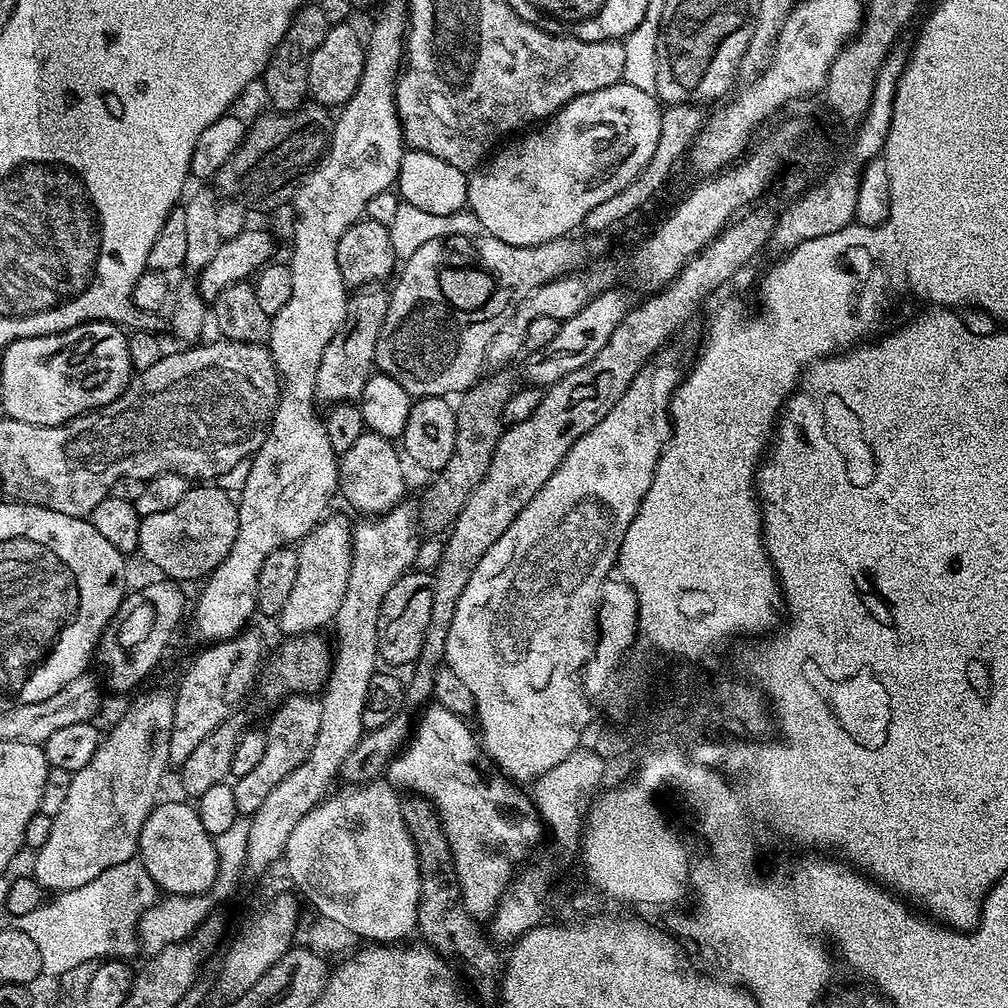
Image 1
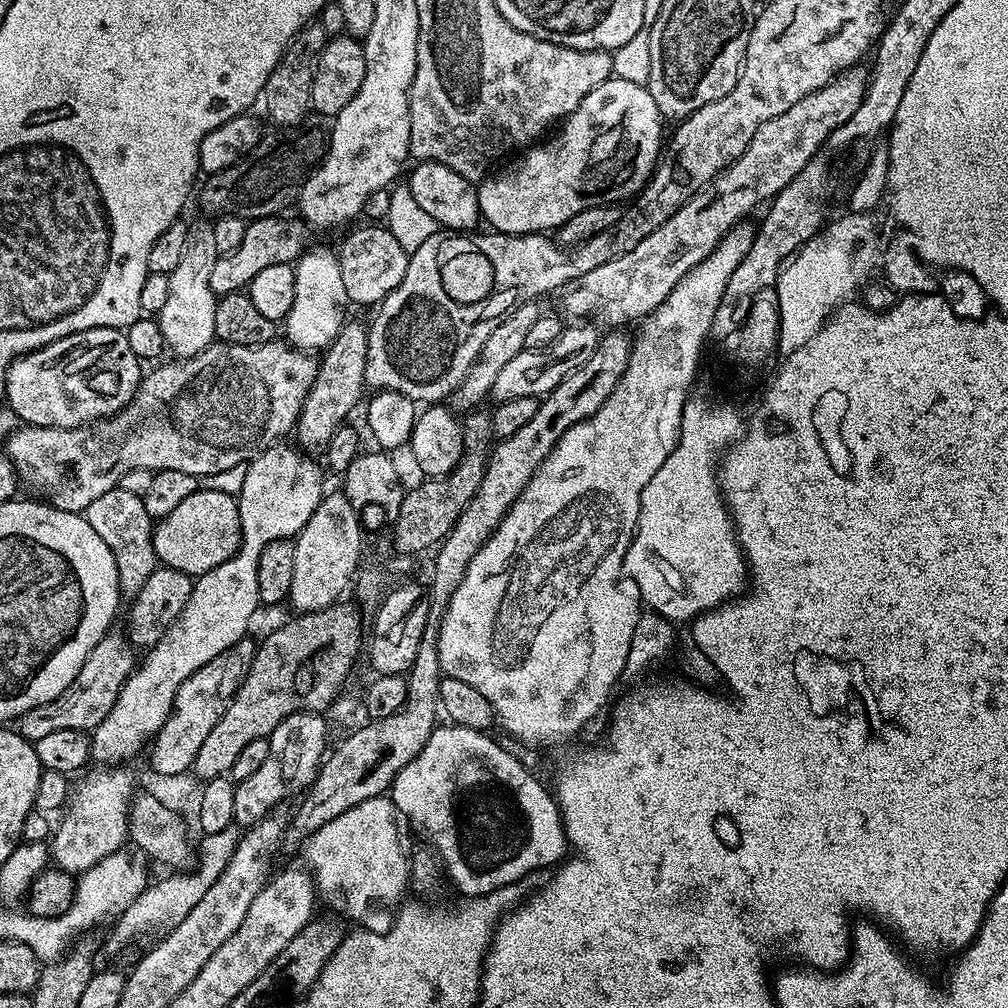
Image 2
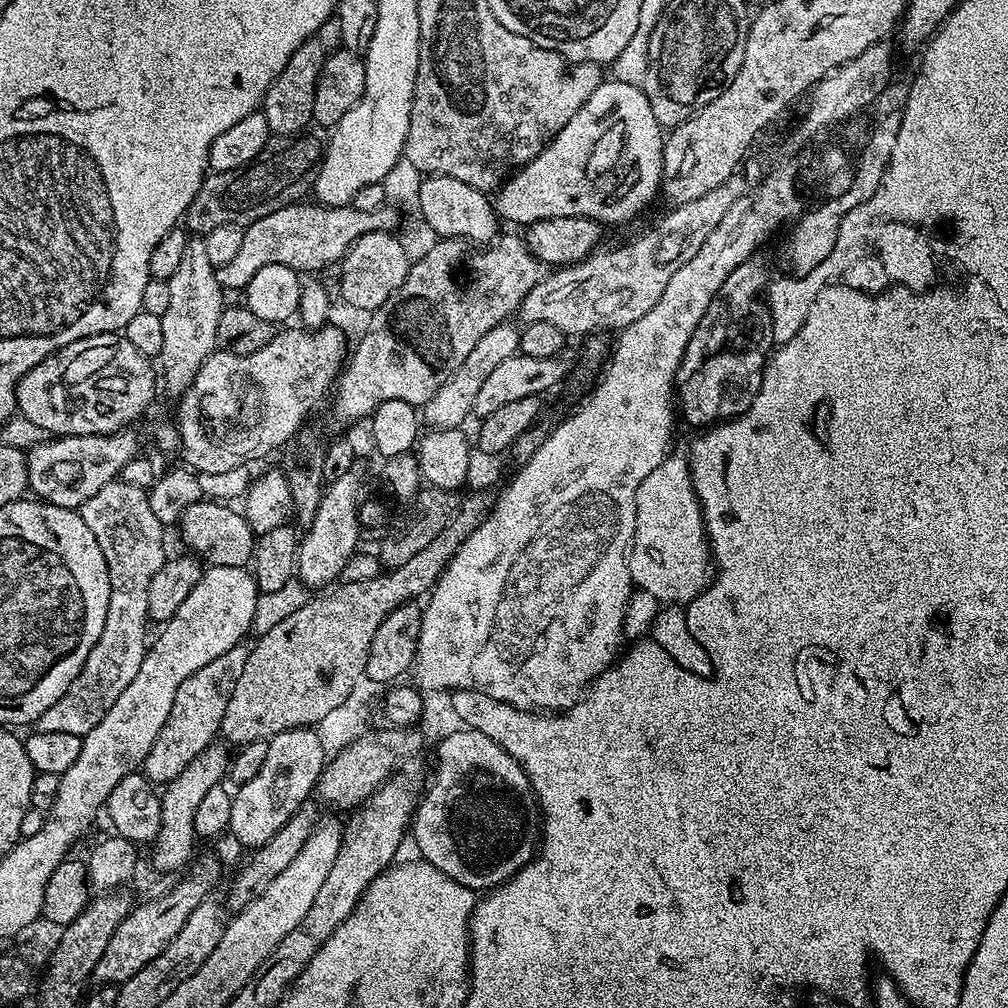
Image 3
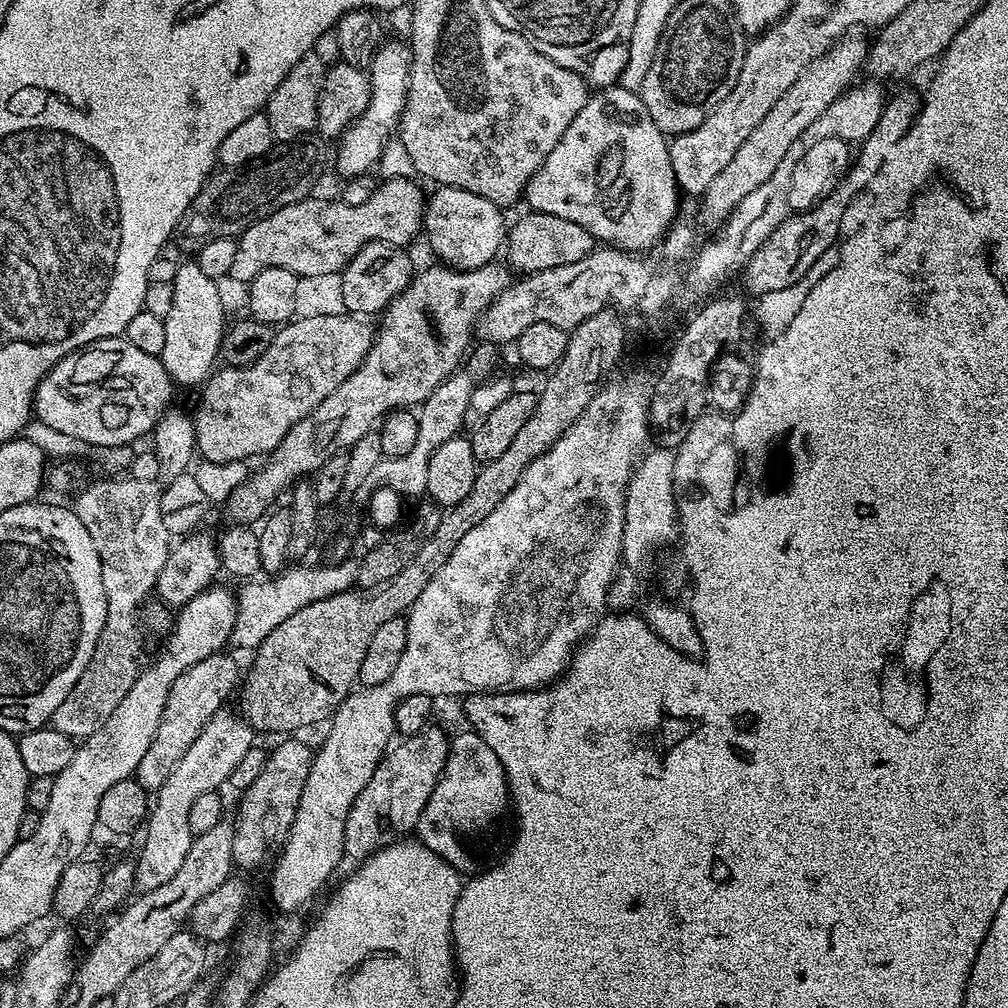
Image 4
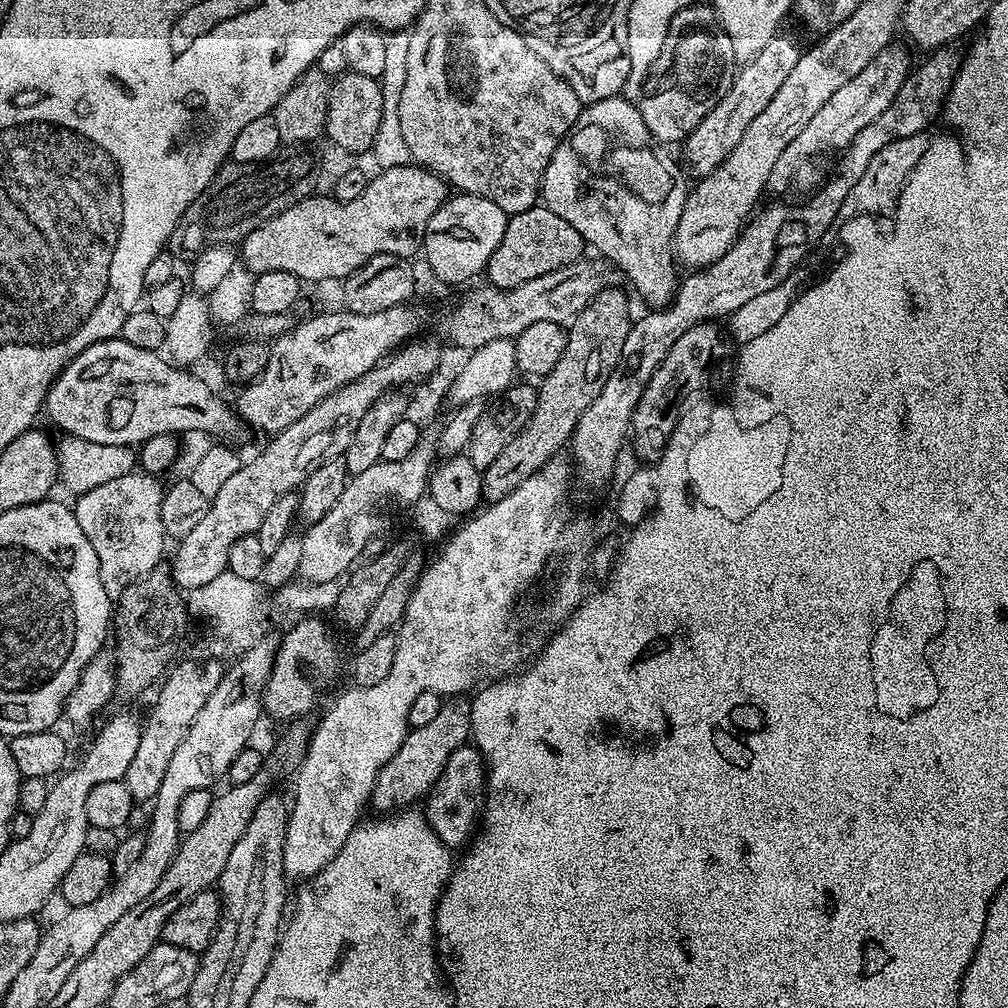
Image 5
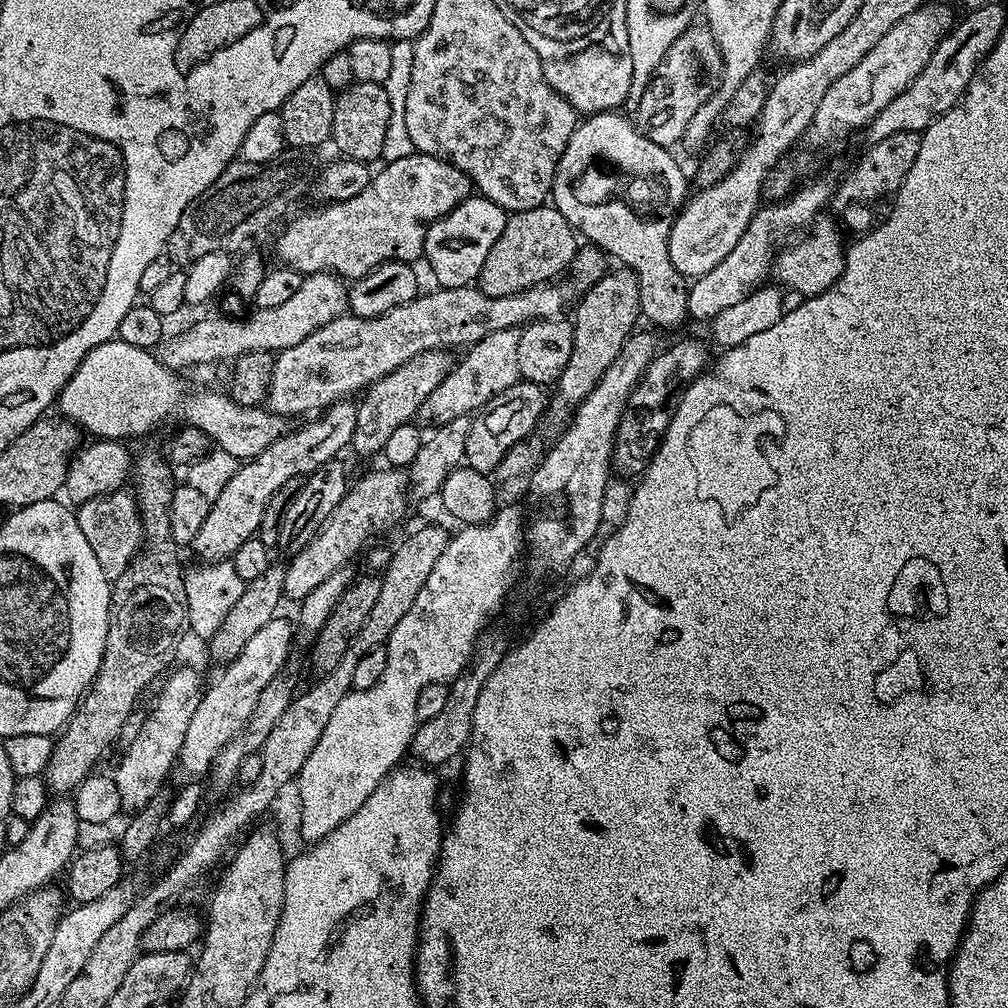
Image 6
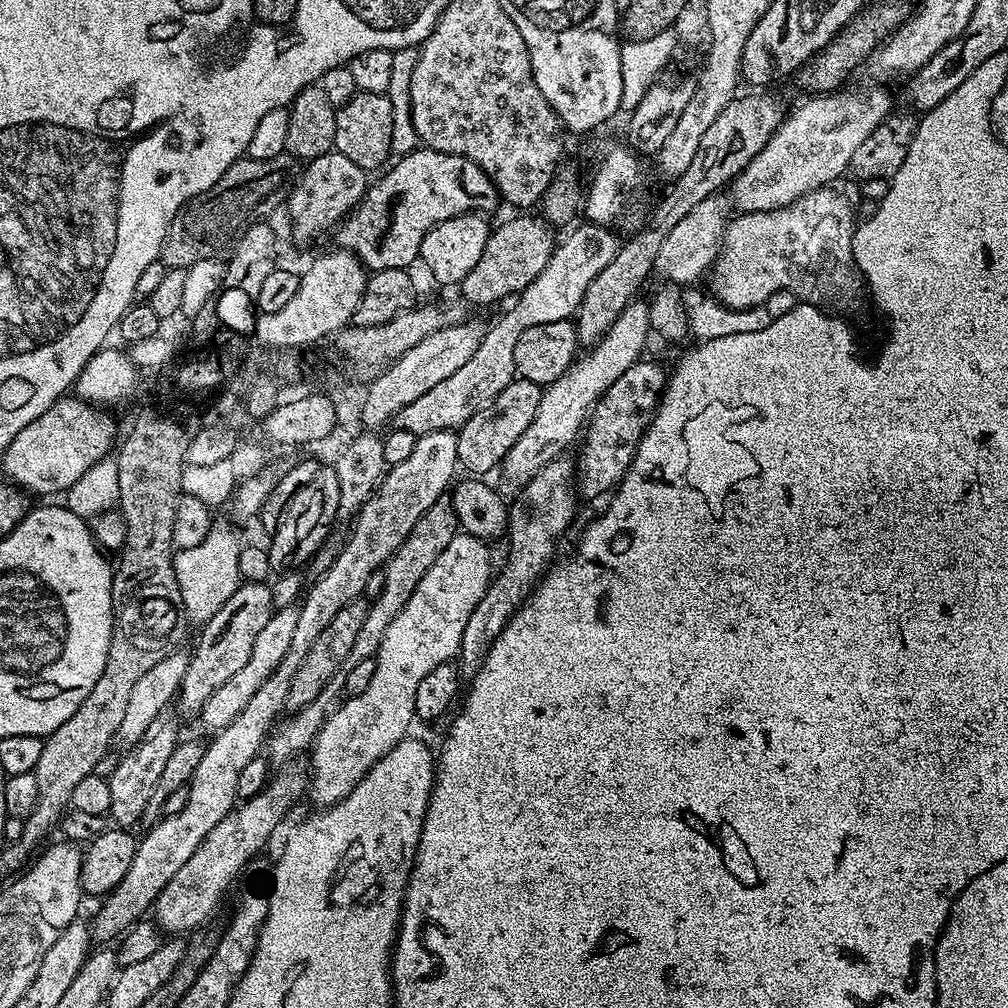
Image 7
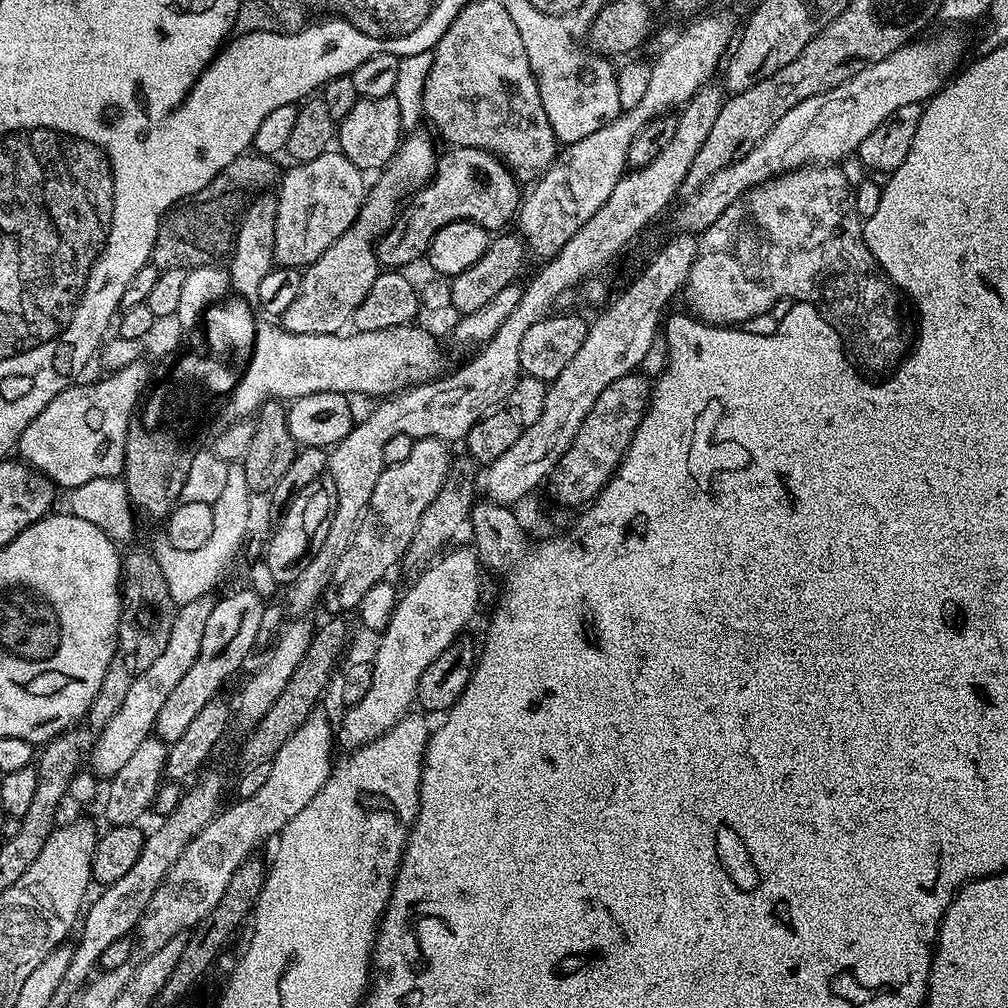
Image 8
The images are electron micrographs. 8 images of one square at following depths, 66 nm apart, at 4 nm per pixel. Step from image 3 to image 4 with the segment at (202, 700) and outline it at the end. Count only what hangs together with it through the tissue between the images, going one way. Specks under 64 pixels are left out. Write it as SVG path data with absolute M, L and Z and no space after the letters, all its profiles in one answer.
M221 650L210 654L210 658L202 658L202 662L194 662L194 666L178 674L178 682L170 686L170 694L166 698L164 713L154 734L154 742L150 742L150 750L146 750L142 762L138 762L136 767L134 779L144 789L158 789L162 782L166 782L166 778L170 778L170 770L178 766L182 754L186 754L186 750L190 750L190 744L198 738L198 734L202 734L206 722L210 722L210 718L214 718L214 714L225 707L224 699L232 691L232 695L237 691L242 668L240 672L235 658L227 656L226 653L227 651Z

